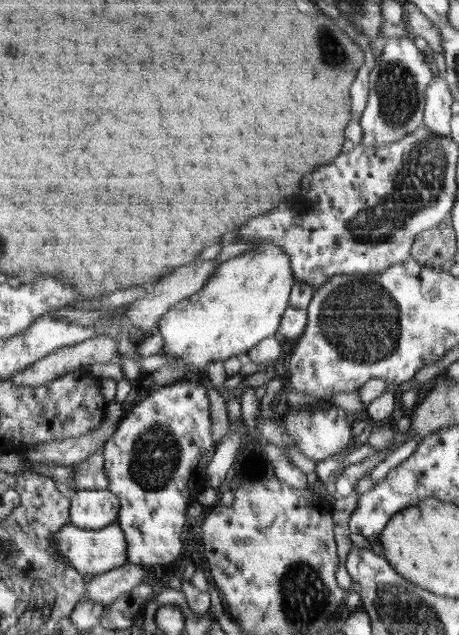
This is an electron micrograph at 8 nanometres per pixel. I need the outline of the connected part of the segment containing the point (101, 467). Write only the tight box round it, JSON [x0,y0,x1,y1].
[74,451,109,490]

